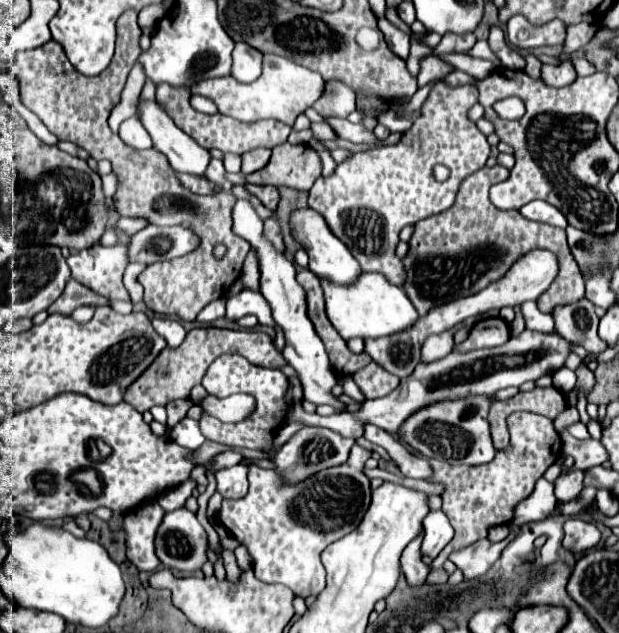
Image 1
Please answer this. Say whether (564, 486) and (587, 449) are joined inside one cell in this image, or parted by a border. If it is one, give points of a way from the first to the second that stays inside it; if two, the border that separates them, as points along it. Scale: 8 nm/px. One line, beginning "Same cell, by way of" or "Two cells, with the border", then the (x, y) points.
Two cells, with the border (561, 475), (567, 475), (569, 471), (577, 471), (577, 469), (582, 469), (585, 471)

